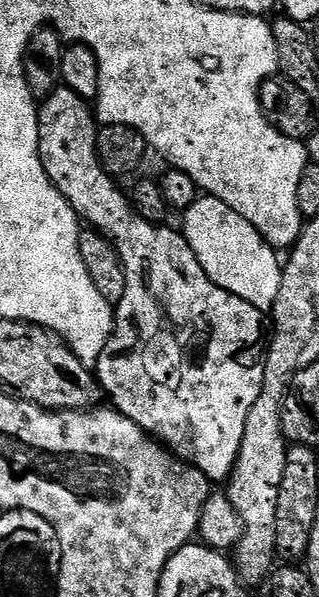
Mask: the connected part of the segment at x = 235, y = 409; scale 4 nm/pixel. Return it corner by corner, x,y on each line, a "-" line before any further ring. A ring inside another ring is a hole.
66,88
54,90
51,95
42,99
39,106
39,159
45,168
47,178
57,188
57,192
61,192
61,196
65,196
65,200
69,200
69,204
75,209
80,219
90,229
115,243
115,250
119,253
119,259
125,268
125,296
121,296
121,300
115,306
115,330
109,336
109,344
105,344
105,352
101,352
99,361
93,367
94,373
98,377
99,385
106,401
108,398
111,401
108,403
114,409
118,410
120,414
124,414
129,420
133,420
133,424
140,426
146,434
154,436
162,445
170,448
176,458
181,458
191,466
196,466
212,484
226,483
233,472
237,452
241,448
243,416
245,413
243,386
252,385
251,387
257,388
263,382
263,359
265,357
264,311
253,308
253,304
241,300
241,296
233,296
233,292
225,292
225,288
213,284
213,280
209,280
209,276
205,276
205,268
201,268
197,256
193,256
193,248
189,248
187,239
183,237
178,229
170,230
170,225
150,222
142,218
140,214
132,212
133,207
130,197
124,191
123,194
119,191
119,186
115,183
118,181
112,175
105,173
102,166
99,165
97,144
95,143
97,118
92,107
90,110
87,106
90,105
81,96
77,96
77,92

